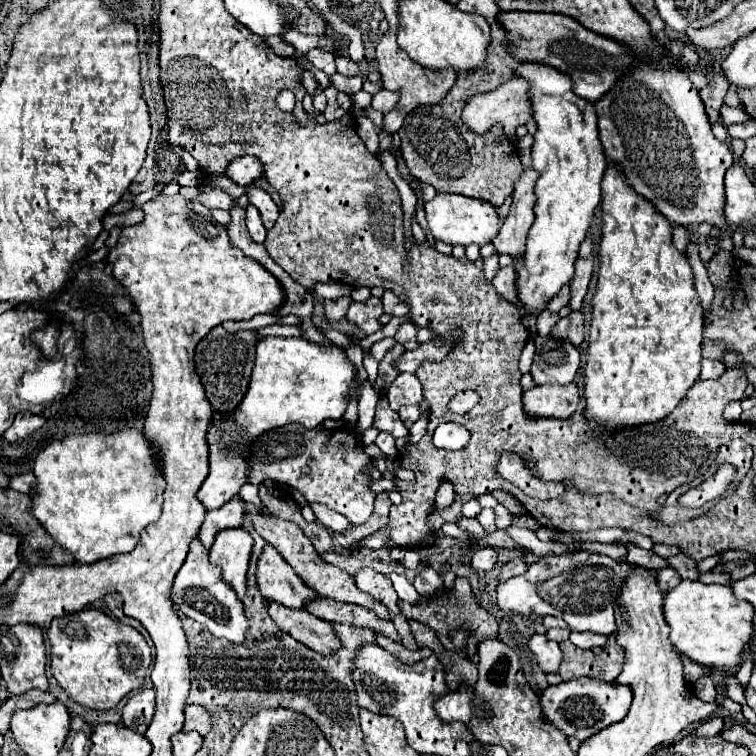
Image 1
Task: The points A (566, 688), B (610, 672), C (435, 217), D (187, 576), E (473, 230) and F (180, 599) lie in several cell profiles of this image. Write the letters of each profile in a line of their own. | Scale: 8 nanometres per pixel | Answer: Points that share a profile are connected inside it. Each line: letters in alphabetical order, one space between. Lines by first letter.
A
B
C E
D F

